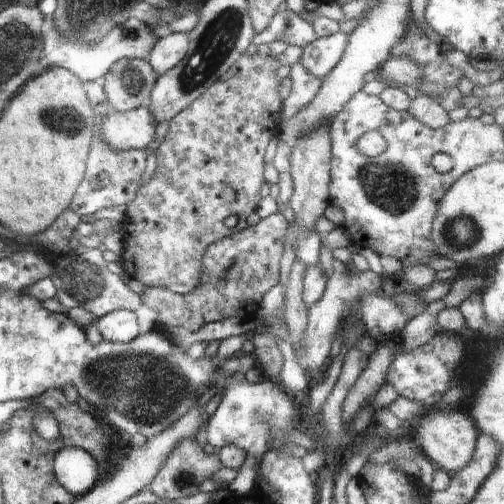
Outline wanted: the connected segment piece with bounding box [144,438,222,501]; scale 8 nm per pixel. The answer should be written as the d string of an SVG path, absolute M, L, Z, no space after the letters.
M196 438L182 439L176 444L174 450L170 452L156 478L144 489L150 490L158 498L169 501L176 501L180 498L186 499L202 492L200 485L205 480L212 480L214 473L220 468L222 468L222 464L219 456L215 453L207 454Z

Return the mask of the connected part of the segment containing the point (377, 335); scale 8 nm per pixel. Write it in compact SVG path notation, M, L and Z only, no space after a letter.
M362 294L358 300L360 318L366 325L367 334L378 344L400 334L404 326L413 318L404 314L392 298L384 295Z

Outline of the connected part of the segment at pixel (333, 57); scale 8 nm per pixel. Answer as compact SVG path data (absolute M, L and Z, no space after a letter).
M338 31L332 36L317 38L303 48L301 63L304 68L321 80L328 72L340 62L349 34L346 31Z

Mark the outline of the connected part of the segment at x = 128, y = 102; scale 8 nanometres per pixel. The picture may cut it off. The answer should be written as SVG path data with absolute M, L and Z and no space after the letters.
M118 60L103 78L104 92L116 111L134 110L148 98L156 73L147 60Z

